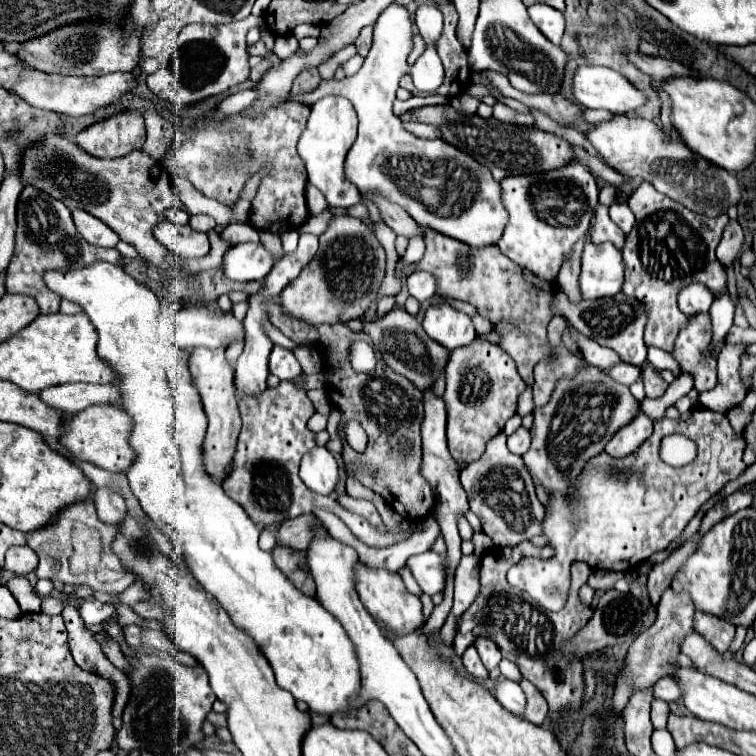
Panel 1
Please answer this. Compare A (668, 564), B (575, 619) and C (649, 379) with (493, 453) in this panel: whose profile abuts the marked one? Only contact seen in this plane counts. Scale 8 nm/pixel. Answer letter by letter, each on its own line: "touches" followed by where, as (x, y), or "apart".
A: apart
B: touches (511, 546)
C: apart

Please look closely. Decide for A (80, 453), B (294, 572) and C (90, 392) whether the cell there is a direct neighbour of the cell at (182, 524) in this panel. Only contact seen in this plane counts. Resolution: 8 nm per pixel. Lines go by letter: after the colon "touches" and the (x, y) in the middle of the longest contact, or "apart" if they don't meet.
A: touches (128, 436)
B: touches (288, 578)
C: touches (118, 392)

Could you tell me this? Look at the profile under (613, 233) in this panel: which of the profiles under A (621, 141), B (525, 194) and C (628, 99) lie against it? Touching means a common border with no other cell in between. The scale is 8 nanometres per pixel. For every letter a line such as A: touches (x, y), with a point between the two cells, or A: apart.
A: apart
B: touches (593, 214)
C: apart

